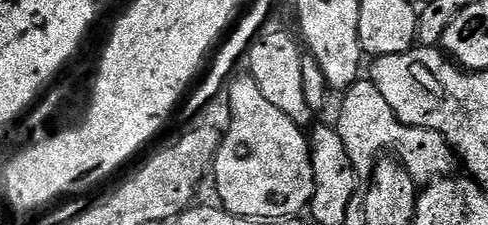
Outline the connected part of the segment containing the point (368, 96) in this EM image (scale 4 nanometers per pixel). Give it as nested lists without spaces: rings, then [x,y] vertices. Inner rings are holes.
[[[370,80],[353,83],[342,98],[337,129],[341,140],[345,142],[345,152],[349,152],[349,160],[360,179],[370,179],[375,171],[375,163],[388,152],[393,152],[394,157],[403,163],[416,184],[435,182],[438,178],[448,177],[454,171],[451,169],[455,162],[457,166],[457,155],[445,136],[420,126],[406,126],[393,112],[393,108],[385,104],[385,96],[377,92]],[[387,126],[391,131],[387,131]]]

